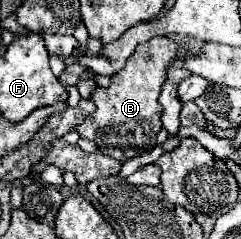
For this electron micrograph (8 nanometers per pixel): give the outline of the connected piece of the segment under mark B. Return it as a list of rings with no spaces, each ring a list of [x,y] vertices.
[[[155,36],[129,56],[125,66],[111,78],[111,84],[97,88],[93,94],[95,112],[85,118],[77,132],[81,138],[97,140],[101,154],[109,154],[117,160],[137,158],[155,146],[155,138],[161,130],[161,86],[167,80],[167,68],[177,58],[179,44],[171,38]]]

